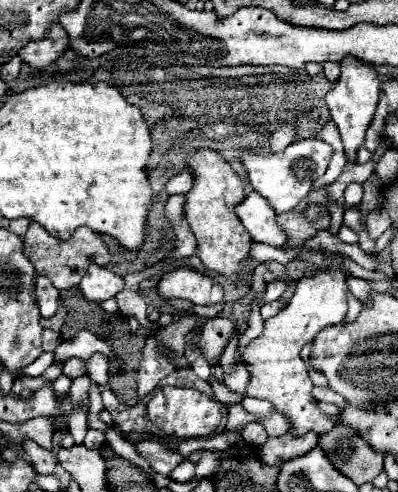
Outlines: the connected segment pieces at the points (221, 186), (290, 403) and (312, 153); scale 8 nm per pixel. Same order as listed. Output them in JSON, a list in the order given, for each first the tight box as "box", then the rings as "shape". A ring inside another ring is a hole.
[{"box":[184,149,252,279],"shape":[[[194,149],[188,153],[186,161],[188,161],[188,171],[194,173],[194,185],[186,193],[184,213],[198,241],[196,255],[202,259],[206,269],[236,279],[248,259],[248,249],[252,243],[248,231],[234,213],[234,205],[240,203],[246,195],[242,179],[222,157],[222,153],[214,149]]]},{"box":[244,267,346,435],"shape":[[[330,267],[328,271],[316,271],[312,277],[302,277],[296,285],[294,297],[290,303],[274,317],[264,323],[260,337],[252,339],[244,351],[244,359],[250,363],[250,385],[246,389],[248,397],[268,399],[276,411],[290,417],[292,433],[316,431],[318,435],[334,427],[334,419],[318,409],[318,399],[312,395],[312,381],[308,367],[300,357],[304,345],[308,345],[318,331],[326,325],[340,323],[346,317],[346,281],[344,271]]]},{"box":[240,137,334,213],"shape":[[[310,137],[310,139],[290,143],[280,153],[244,149],[244,151],[240,151],[240,159],[248,173],[248,181],[250,181],[252,189],[256,193],[260,193],[264,199],[268,199],[268,203],[272,205],[272,209],[276,213],[286,213],[286,211],[292,211],[308,195],[312,181],[320,179],[324,175],[332,153],[334,153],[334,149],[328,143],[322,139]]]}]

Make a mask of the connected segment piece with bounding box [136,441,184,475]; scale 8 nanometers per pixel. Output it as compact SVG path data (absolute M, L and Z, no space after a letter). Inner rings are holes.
M140 441L136 445L136 451L142 459L146 459L150 463L150 467L156 471L156 473L162 473L162 475L168 475L184 457L162 447L160 443L154 443L154 441Z

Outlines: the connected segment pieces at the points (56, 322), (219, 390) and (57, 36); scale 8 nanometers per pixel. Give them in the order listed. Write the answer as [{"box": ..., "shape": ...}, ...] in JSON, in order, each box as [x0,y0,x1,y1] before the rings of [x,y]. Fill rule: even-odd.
[{"box":[40,303,66,331],"shape":[[[60,303],[56,315],[50,317],[50,319],[42,319],[40,323],[42,323],[42,327],[48,327],[48,329],[54,329],[54,331],[60,331],[60,327],[62,327],[62,323],[64,323],[64,317],[66,317],[66,309],[64,309],[64,305]]]},{"box":[210,379,242,405],"shape":[[[214,379],[210,385],[212,385],[212,389],[214,389],[214,397],[216,397],[218,401],[222,401],[224,405],[226,405],[226,403],[234,403],[234,401],[240,401],[240,399],[242,399],[242,395],[232,393],[228,387],[220,385],[216,379]]]},{"box":[20,25,70,69],"shape":[[[52,25],[48,35],[40,41],[30,41],[20,49],[22,61],[26,61],[34,69],[46,69],[52,65],[66,49],[70,47],[70,37],[60,25]]]}]

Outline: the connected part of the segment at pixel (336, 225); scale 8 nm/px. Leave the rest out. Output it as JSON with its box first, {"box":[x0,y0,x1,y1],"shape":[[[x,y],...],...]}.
{"box":[328,197,343,234],"shape":[[[328,197],[328,211],[331,212],[329,231],[333,234],[337,234],[341,224],[343,223],[343,210],[332,202],[330,197]]]}

